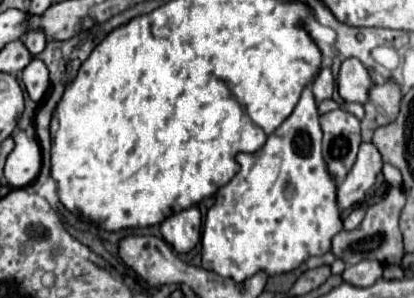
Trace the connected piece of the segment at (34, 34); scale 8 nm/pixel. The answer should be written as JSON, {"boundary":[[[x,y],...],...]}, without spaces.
{"boundary":[[[26,29],[26,33],[24,33],[22,39],[24,39],[24,45],[28,47],[28,51],[32,55],[42,53],[44,47],[46,47],[46,35],[44,35],[42,29]]]}

